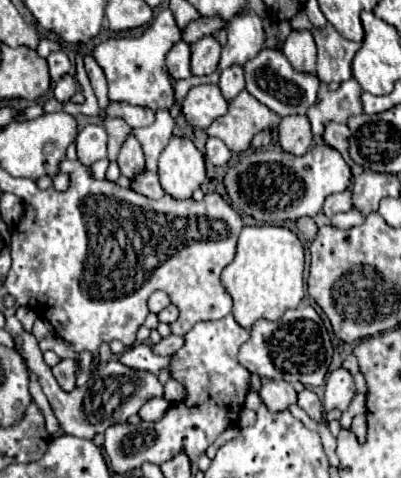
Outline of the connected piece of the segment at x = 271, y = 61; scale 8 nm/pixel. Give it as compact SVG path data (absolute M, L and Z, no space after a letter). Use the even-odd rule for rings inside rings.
M264 48L258 52L256 58L248 60L244 64L246 74L246 90L266 104L270 110L274 110L278 116L290 116L290 114L306 114L306 110L316 102L316 94L320 90L320 80L316 74L298 72L292 68L288 58L280 50L268 50Z

